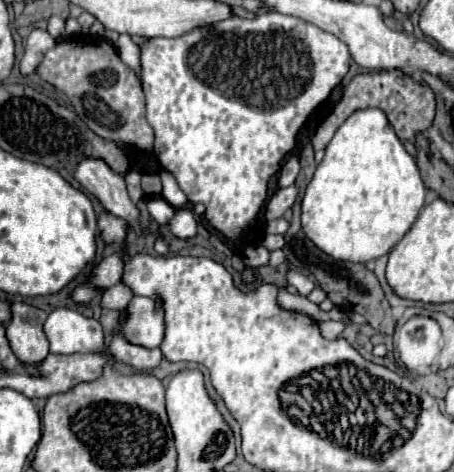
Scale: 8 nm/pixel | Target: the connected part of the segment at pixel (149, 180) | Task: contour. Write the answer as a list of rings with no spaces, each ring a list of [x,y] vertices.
[[[143,175],[141,187],[143,187],[145,195],[149,195],[149,197],[159,197],[161,195],[161,179],[157,175]]]

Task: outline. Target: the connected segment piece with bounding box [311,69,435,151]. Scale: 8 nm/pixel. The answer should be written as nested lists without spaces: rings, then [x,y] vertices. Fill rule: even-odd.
[[[391,69],[391,71],[377,71],[377,73],[359,73],[355,75],[349,85],[343,89],[343,97],[339,99],[339,103],[333,107],[331,115],[317,127],[315,135],[313,135],[313,147],[315,151],[321,151],[327,147],[327,143],[331,141],[331,137],[335,135],[337,127],[353,113],[359,109],[367,109],[367,107],[377,107],[381,109],[387,119],[391,121],[391,127],[395,129],[397,137],[401,141],[413,141],[415,133],[419,129],[427,129],[435,117],[435,95],[429,87],[423,87],[419,83],[415,83],[409,75],[405,75],[399,69]]]

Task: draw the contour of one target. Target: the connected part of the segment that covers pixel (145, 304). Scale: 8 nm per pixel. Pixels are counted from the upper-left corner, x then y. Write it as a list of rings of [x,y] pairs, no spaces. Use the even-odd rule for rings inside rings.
[[[135,295],[125,307],[125,315],[113,329],[113,335],[123,335],[125,341],[155,349],[163,341],[165,319],[163,319],[163,301],[161,297],[141,297]]]

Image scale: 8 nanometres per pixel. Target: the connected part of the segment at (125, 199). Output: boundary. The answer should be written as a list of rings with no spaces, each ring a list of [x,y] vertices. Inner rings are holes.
[[[81,159],[73,169],[73,175],[83,189],[93,193],[101,201],[107,211],[123,217],[135,231],[139,231],[139,211],[127,195],[125,179],[115,173],[103,159]]]

